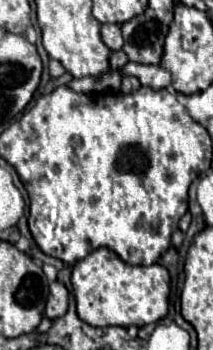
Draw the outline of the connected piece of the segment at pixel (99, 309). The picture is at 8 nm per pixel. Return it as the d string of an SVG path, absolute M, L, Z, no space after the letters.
M97 248L71 272L77 314L91 326L145 326L165 318L169 308L169 274L161 264L131 266L113 250Z

